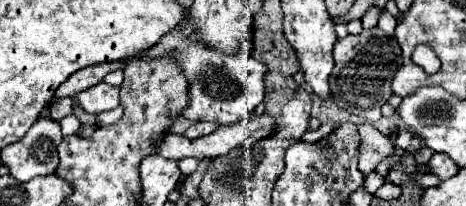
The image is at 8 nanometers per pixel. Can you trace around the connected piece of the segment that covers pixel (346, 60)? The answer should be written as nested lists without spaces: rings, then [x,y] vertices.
[[[378,28],[362,30],[358,36],[346,36],[334,44],[334,72],[330,76],[332,100],[346,112],[370,122],[382,116],[380,108],[392,96],[392,80],[402,66],[400,46],[394,38],[384,36]]]

